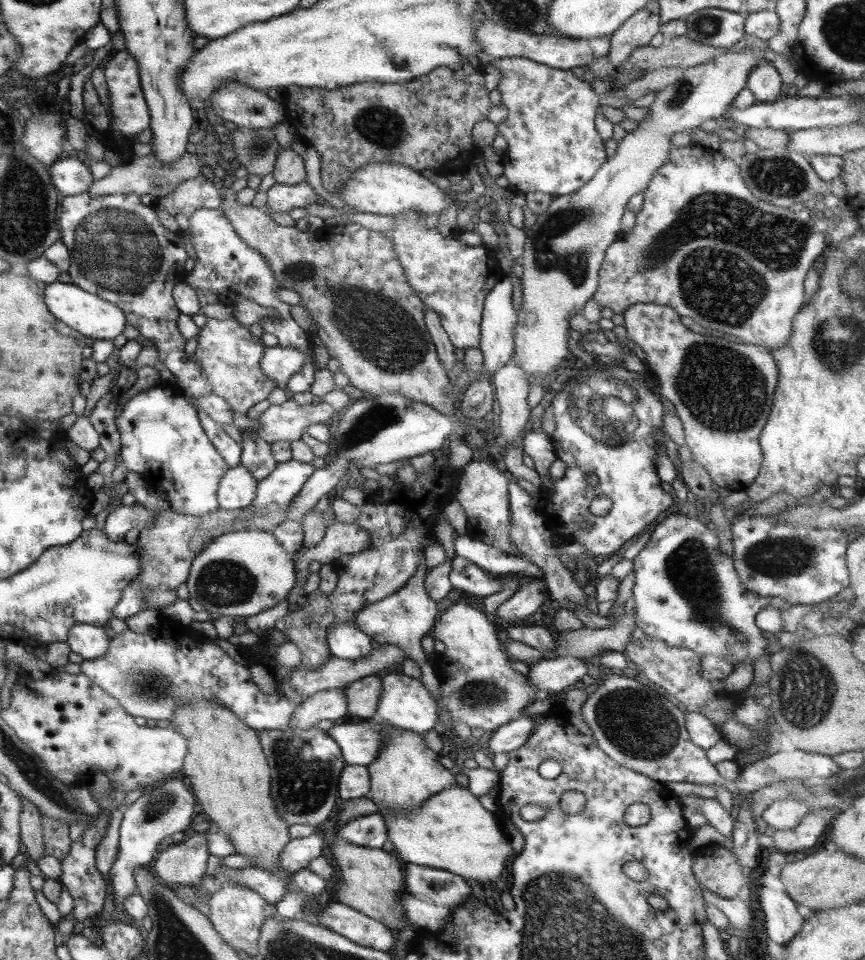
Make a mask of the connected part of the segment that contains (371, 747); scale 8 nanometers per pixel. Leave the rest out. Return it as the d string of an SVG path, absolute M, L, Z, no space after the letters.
M373 719L362 722L343 720L325 732L340 750L342 761L349 766L366 766L383 743L383 731Z

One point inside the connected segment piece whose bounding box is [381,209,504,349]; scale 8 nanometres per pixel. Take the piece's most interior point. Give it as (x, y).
(449, 277)

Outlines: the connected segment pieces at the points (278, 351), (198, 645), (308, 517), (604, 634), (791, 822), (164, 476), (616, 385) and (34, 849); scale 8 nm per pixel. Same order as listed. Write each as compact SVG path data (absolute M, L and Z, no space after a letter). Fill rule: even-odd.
M279 345L264 347L259 359L260 369L269 380L274 380L274 383L283 389L289 377L301 368L307 357L294 348L283 348Z
M161 619L155 625L147 626L143 633L133 633L129 628L120 635L115 634L108 624L103 625L107 636L107 653L95 660L85 660L79 664L79 671L112 696L127 714L142 716L146 720L169 720L179 705L187 705L199 699L213 699L228 708L253 731L289 731L295 705L279 693L261 692L250 677L250 668L239 666L225 652L214 645L214 640L203 638L189 626L183 626L171 619Z
M329 492L327 495L321 496L310 513L306 514L300 521L303 537L300 549L313 547L323 537L325 531L324 522L331 510L329 503L334 493Z
M624 615L617 622L614 622L610 618L610 622L610 626L605 628L586 628L583 626L581 629L575 631L564 631L559 634L559 636L553 635L555 655L557 655L557 657L569 656L590 663L594 658L598 658L599 655L603 654L603 652L623 652L624 645L629 642L631 632L633 632L633 628L635 628L633 615L631 618Z
M788 796L783 800L778 800L775 803L771 803L767 810L761 812L760 817L766 822L767 825L776 830L785 830L793 828L799 819L809 812L813 812L808 806L794 798L794 796Z
M160 381L141 390L125 402L114 423L120 434L122 458L114 480L125 471L144 476L149 485L163 489L168 500L165 505L179 514L203 516L218 509L218 484L229 466L207 438L196 408L185 400L180 388Z
M597 359L594 364L568 379L550 406L555 420L555 429L550 435L554 453L566 467L561 478L554 479L550 487L544 490L539 513L553 536L561 541L578 542L591 554L613 555L629 538L637 536L639 532L644 533L665 514L669 506L675 505L673 494L661 489L654 467L656 448L662 443L653 439L653 433L663 432L661 425L665 403L642 383L642 375L630 373L612 361ZM587 474L593 474L597 484L592 486L586 483ZM596 496L606 496L611 500L611 508L606 515L589 513L589 502ZM575 516L587 520L589 527L585 531L579 529Z
M19 796L19 800L22 801L21 827L24 854L31 858L33 864L36 864L44 855L42 817L38 813L37 807L28 800L22 796Z

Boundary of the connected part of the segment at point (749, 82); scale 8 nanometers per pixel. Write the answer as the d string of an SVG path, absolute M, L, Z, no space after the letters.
M761 59L757 66L749 71L744 87L750 90L757 103L770 103L782 95L779 91L781 84L781 79L770 60Z

